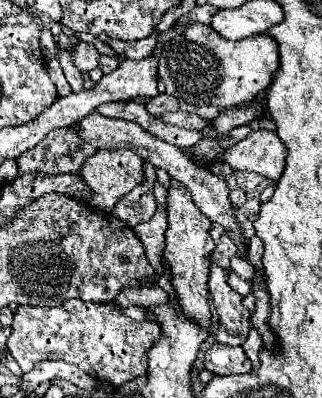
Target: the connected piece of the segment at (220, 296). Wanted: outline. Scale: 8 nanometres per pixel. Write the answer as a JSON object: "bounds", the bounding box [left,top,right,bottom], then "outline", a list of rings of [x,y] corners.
{"bounds":[209,256,251,346],"outline":[[[209,256],[209,294],[213,298],[213,304],[219,314],[219,330],[215,334],[217,342],[227,346],[241,346],[243,338],[247,338],[249,330],[249,318],[251,312],[243,306],[243,298],[229,286],[227,282],[229,270],[219,266]]]}

